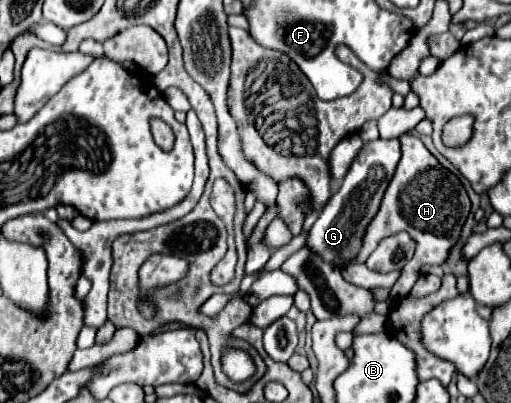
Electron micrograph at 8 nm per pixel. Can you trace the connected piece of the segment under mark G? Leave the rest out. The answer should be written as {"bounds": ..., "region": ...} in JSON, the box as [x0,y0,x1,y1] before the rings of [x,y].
{"bounds":[306,138,400,264],"region":[[[378,138],[374,142],[366,142],[360,148],[358,156],[350,164],[348,174],[342,180],[340,190],[332,194],[332,198],[328,200],[328,206],[324,206],[320,218],[310,228],[310,236],[306,244],[312,250],[316,250],[326,262],[334,264],[332,260],[338,260],[338,258],[346,258],[346,260],[354,258],[354,254],[360,250],[364,230],[368,222],[374,218],[374,214],[378,212],[380,200],[394,176],[398,160],[400,160],[398,138],[392,138],[392,140]]]}

